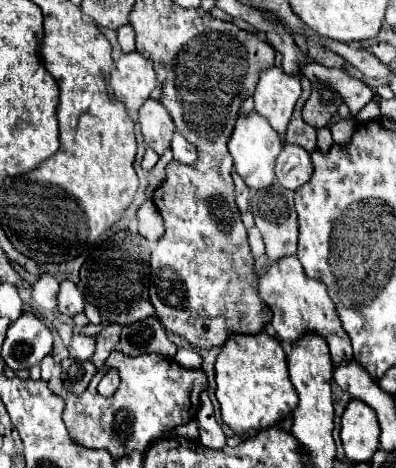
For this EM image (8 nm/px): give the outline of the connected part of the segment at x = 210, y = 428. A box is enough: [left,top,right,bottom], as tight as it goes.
[198,390,226,449]

